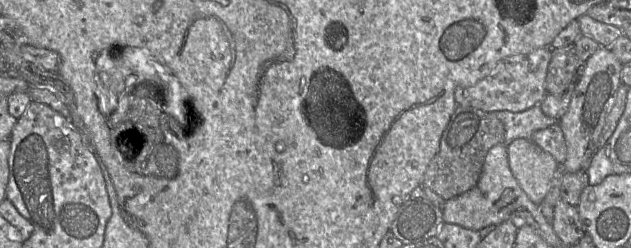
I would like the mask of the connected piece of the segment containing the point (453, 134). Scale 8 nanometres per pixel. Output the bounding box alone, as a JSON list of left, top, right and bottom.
[421,106,505,200]

